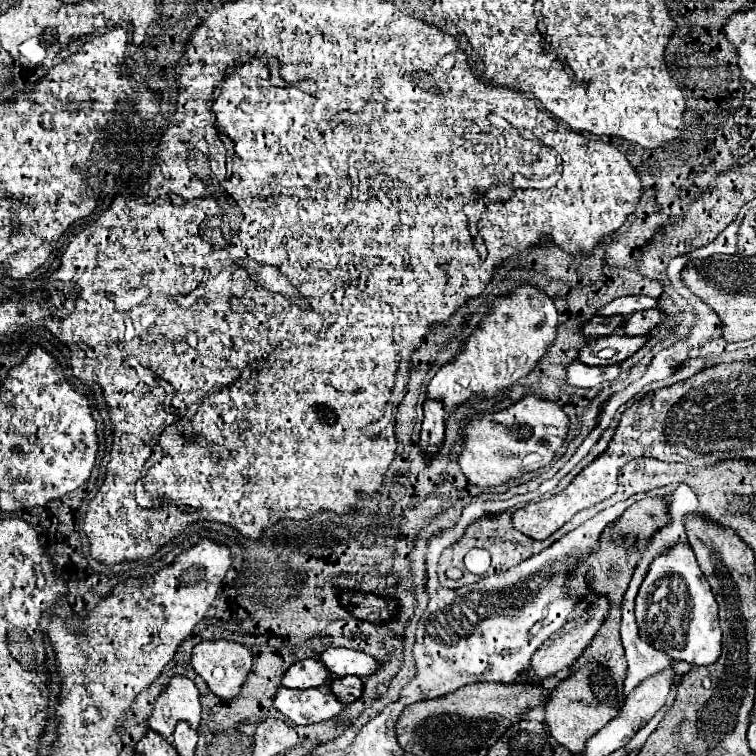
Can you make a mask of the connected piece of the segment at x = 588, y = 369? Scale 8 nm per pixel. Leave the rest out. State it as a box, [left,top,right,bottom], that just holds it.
[566,362,618,388]

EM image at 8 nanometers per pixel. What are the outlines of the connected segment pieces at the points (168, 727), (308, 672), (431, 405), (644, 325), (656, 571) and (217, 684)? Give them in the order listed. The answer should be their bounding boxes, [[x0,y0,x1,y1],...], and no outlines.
[[148,676,200,742],[282,658,332,688],[420,398,444,454],[622,308,662,336],[634,542,722,666],[190,640,252,700]]

